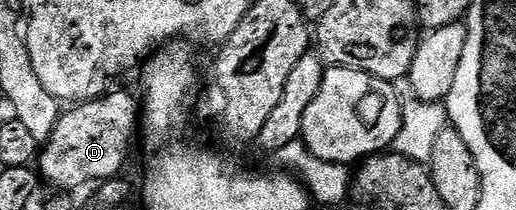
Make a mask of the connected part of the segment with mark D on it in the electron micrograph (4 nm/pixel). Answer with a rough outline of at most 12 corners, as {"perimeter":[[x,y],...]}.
{"perimeter":[[109,91],[61,111],[39,149],[56,190],[119,177],[142,108]]}

